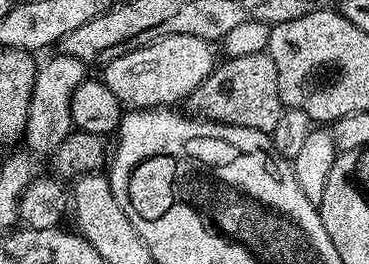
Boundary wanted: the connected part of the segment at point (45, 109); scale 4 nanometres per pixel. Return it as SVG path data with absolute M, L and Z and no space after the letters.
M62 52L40 65L35 72L33 96L29 100L29 116L25 143L35 154L54 155L55 149L73 132L71 125L71 97L88 77L88 67L81 60Z

